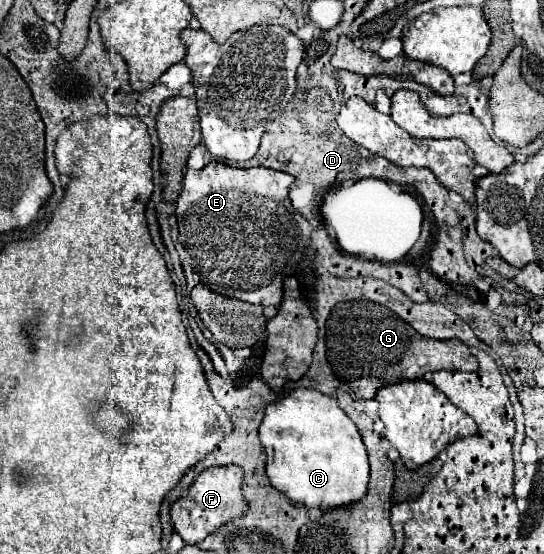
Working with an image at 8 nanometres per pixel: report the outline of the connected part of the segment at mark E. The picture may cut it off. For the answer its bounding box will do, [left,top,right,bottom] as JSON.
[176,161,312,307]

